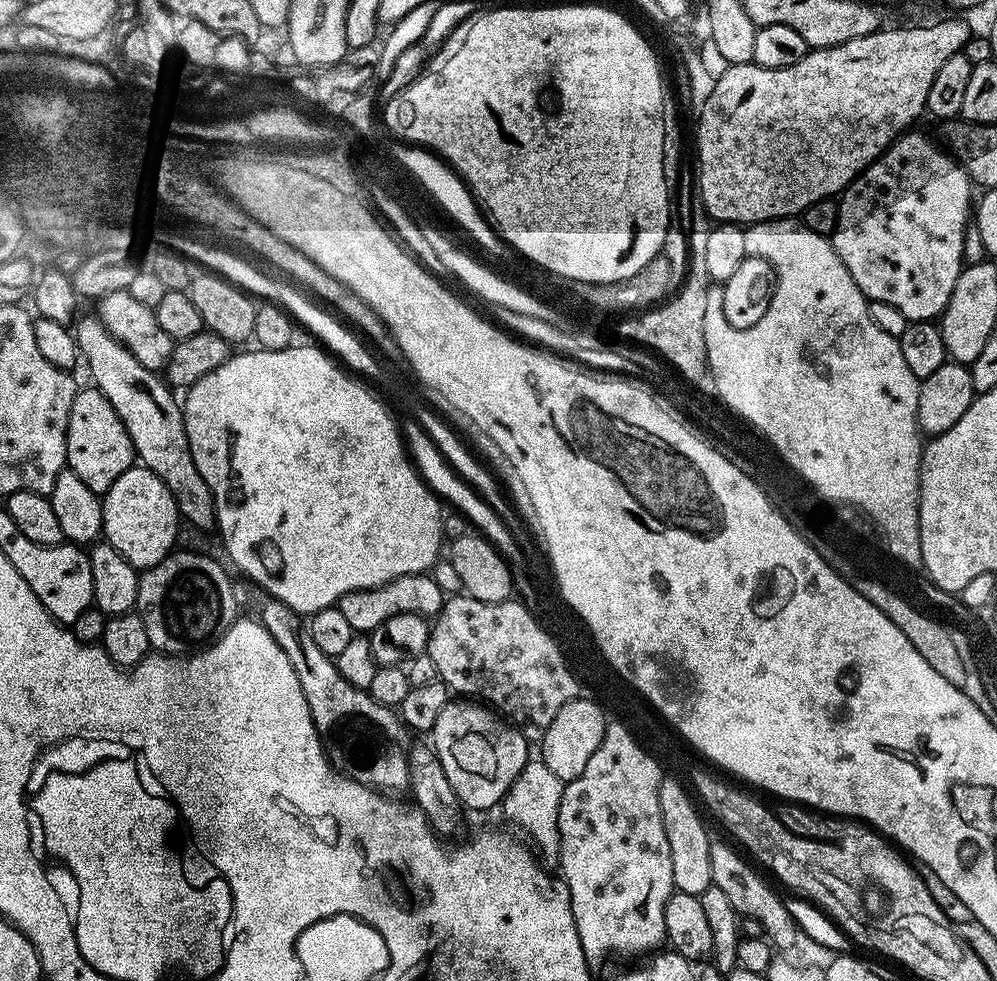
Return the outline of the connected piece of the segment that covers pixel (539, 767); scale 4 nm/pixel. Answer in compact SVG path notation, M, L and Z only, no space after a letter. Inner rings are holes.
M529 758L526 766L514 778L510 790L504 795L502 809L504 816L513 824L513 829L521 828L532 839L531 847L541 857L560 855L560 835L558 834L558 806L562 806L565 781L559 780L539 758Z

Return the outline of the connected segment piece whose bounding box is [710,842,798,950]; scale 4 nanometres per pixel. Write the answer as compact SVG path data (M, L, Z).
M713 842L710 846L710 870L712 871L712 883L730 898L733 910L741 917L760 922L764 935L773 949L792 948L796 944L798 929L791 914L787 912L787 906L782 896L772 892L772 888L731 848L728 844Z

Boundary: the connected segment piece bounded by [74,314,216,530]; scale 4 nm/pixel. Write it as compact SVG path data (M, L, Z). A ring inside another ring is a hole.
M99 315L82 316L74 324L76 345L82 353L83 363L88 363L88 372L92 375L91 383L110 402L110 406L114 406L118 418L122 418L122 426L126 426L126 434L130 434L130 442L136 451L136 460L158 478L162 478L166 490L170 490L170 494L176 499L176 509L187 523L205 530L215 529L216 503L210 486L206 486L206 478L202 478L202 474L198 474L198 466L194 466L194 458L190 454L190 442L184 429L181 401L172 397L173 389L157 373L142 366L142 362L138 362L138 358L134 358L134 354L130 354L130 350L126 350L122 342L118 342L108 333Z

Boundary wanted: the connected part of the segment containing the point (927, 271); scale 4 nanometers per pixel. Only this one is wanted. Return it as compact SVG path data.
M909 130L904 135L898 137L871 166L859 172L852 179L852 183L844 189L839 197L838 222L830 237L838 258L842 258L842 266L846 266L846 270L850 270L850 278L854 278L858 290L862 290L864 297L873 305L889 304L894 311L901 312L906 318L905 321L908 322L918 320L935 321L944 315L946 306L950 302L950 294L954 294L954 282L958 282L960 272L966 266L964 243L966 242L970 221L974 216L974 195L972 196L974 185L966 174L964 167L957 162L955 156L947 148L941 146L937 141L936 145L926 133L916 131Z

